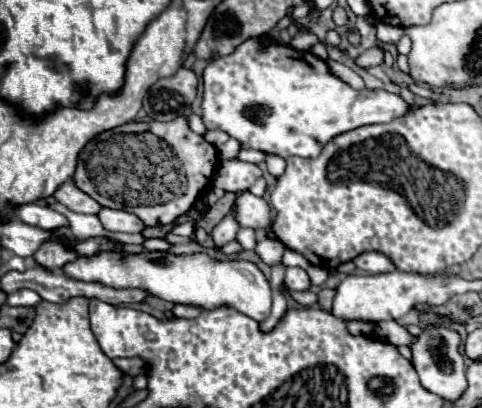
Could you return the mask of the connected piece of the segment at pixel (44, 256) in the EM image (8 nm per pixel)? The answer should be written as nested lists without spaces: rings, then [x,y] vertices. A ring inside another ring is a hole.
[[[51,240],[51,242],[45,242],[45,244],[37,250],[37,254],[35,254],[33,258],[35,258],[35,264],[43,266],[45,270],[55,272],[55,270],[61,270],[67,262],[73,262],[73,260],[77,258],[77,254],[71,252],[71,250],[67,250],[67,248],[65,248],[63,244],[59,244],[57,240]]]

